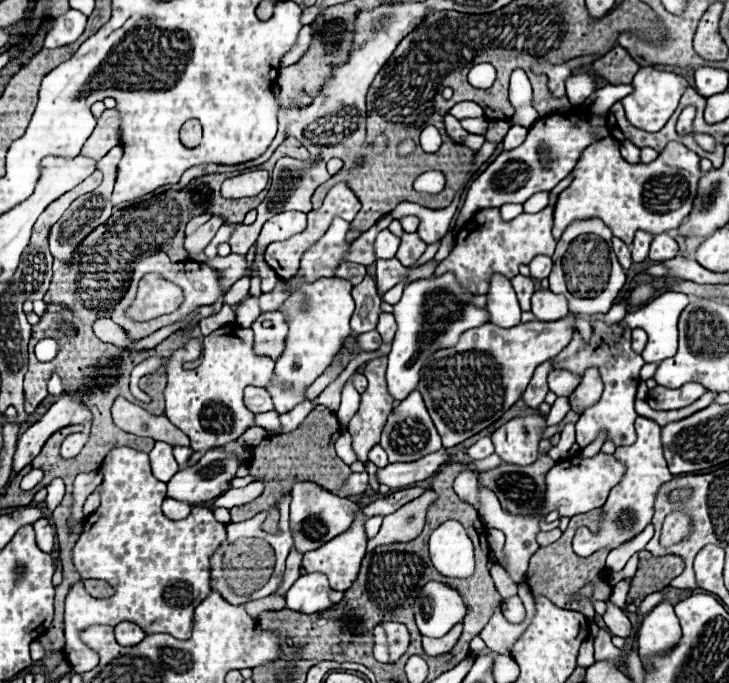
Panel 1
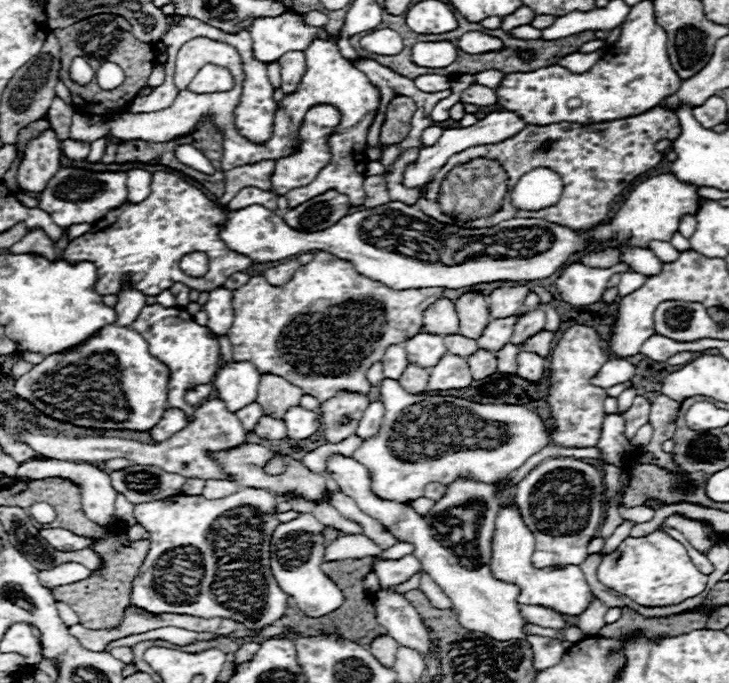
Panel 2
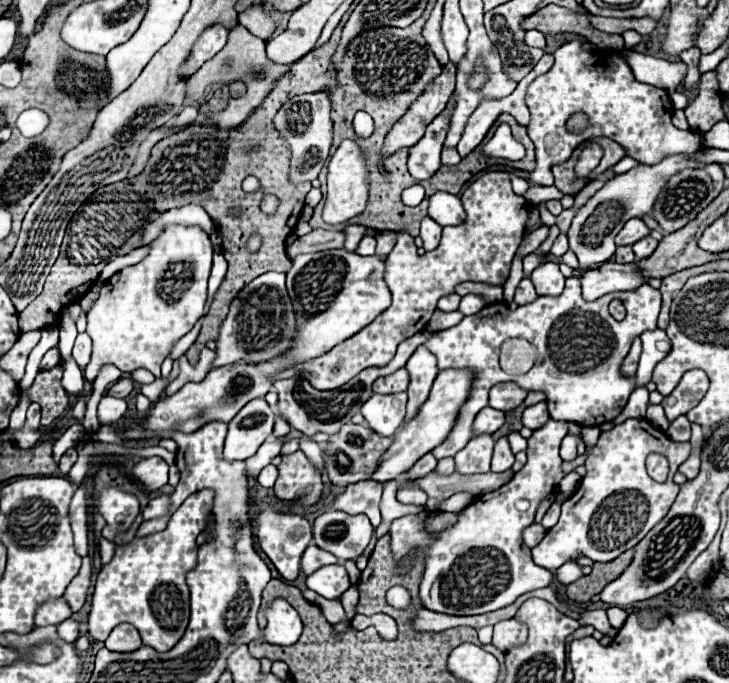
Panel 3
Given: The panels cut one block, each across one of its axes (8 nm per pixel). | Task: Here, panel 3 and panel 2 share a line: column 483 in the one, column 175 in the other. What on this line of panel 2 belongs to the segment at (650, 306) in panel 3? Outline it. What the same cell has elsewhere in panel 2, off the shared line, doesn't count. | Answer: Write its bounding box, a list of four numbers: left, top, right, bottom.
[132,304,220,423]

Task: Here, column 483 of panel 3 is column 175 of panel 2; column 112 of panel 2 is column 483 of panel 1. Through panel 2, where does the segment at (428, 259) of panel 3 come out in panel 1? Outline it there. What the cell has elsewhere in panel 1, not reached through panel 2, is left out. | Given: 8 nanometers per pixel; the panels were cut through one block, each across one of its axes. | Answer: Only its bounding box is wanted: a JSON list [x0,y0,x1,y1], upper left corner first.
[432,206,556,294]

